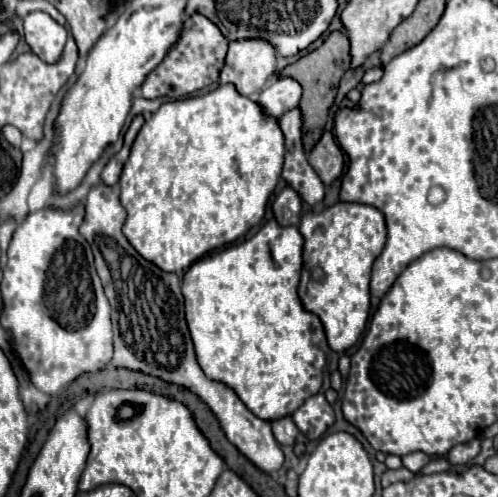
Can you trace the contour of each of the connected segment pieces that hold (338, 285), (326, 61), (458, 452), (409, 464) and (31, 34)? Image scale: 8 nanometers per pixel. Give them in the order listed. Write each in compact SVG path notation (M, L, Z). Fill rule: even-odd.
M336 203L328 207L328 211L320 213L304 213L300 221L300 233L304 237L304 249L302 249L302 279L298 287L298 297L302 301L302 307L314 315L320 317L324 325L324 333L328 339L330 349L342 353L348 347L352 347L358 337L362 335L366 321L368 321L368 311L370 311L370 271L374 259L380 255L384 243L386 243L386 225L382 213L372 207L372 205L362 205L362 203Z
M334 31L330 33L330 37L322 43L322 47L310 51L308 55L304 55L302 59L298 59L292 65L286 65L278 77L290 77L296 79L302 85L302 99L300 99L300 111L302 111L302 143L304 143L304 151L310 153L312 147L318 143L322 129L326 125L328 119L328 109L334 103L334 75L336 75L336 91L338 91L338 83L342 79L342 75L348 69L350 63L350 41L344 33ZM330 41L332 41L332 53L330 53ZM334 43L336 43L336 65L334 65Z
M474 437L474 439L468 441L468 443L456 445L456 447L448 453L448 461L450 461L452 465L464 465L464 463L472 461L472 459L480 453L480 443L482 443L482 439L480 439L480 437Z
M410 453L410 455L402 457L402 463L404 463L406 469L416 473L416 471L420 471L428 463L428 457L424 453Z
M34 11L24 19L26 43L44 63L58 63L66 45L66 29L48 13Z

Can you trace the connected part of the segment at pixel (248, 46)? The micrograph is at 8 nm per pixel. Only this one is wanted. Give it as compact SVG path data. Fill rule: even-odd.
M232 41L220 71L220 83L232 83L240 95L250 95L260 91L274 75L274 65L276 53L268 41Z

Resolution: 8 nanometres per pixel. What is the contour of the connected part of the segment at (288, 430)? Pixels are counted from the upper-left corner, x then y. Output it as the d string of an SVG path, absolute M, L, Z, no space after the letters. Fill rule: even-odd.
M284 417L272 423L272 433L280 445L294 445L298 437L298 427L294 425L292 417Z

